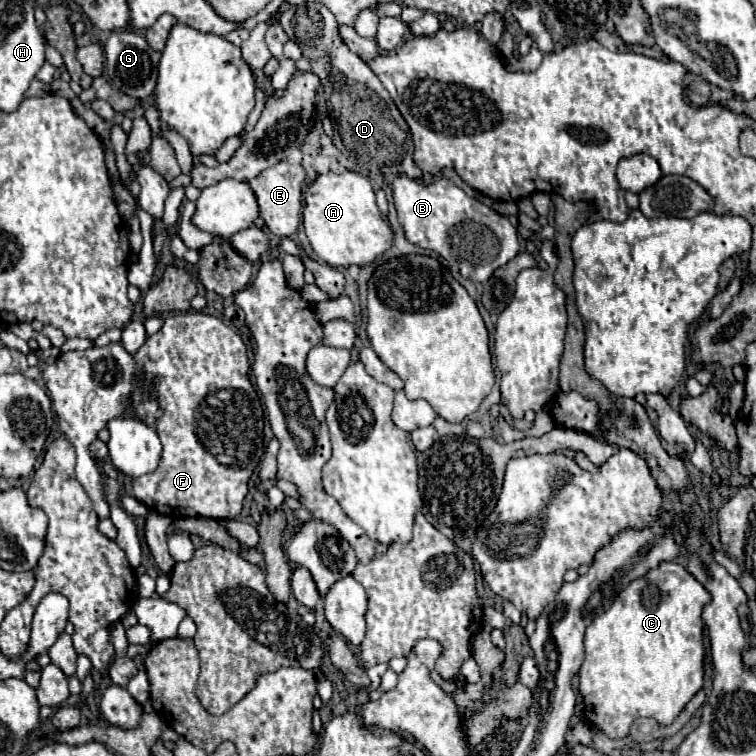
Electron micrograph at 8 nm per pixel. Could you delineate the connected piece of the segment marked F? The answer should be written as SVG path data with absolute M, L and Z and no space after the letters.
M196 312L172 314L156 334L146 338L146 344L134 354L134 362L152 380L162 410L162 416L156 420L156 432L160 432L162 440L162 460L154 472L132 480L136 500L172 520L186 516L214 520L236 518L248 492L248 480L264 452L264 412L248 378L250 366L242 338L220 318Z

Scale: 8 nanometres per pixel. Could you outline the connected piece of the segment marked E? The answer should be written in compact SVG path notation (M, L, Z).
M278 162L276 166L266 168L254 180L250 180L250 188L254 188L254 196L258 200L260 216L266 222L266 228L274 236L292 236L300 224L300 210L302 210L302 182L306 178L302 164L284 164Z

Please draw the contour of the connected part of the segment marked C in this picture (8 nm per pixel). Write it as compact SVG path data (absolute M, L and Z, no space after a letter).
M660 562L658 568L652 568L644 578L640 580L634 580L628 584L626 590L622 590L618 594L618 598L614 600L614 604L604 612L600 614L592 626L586 628L586 640L584 640L584 646L586 646L586 658L580 666L580 696L584 698L584 714L586 714L586 720L602 730L608 738L628 738L630 734L630 726L634 724L636 718L654 718L660 726L670 726L674 722L674 718L682 712L682 708L692 700L692 696L702 688L702 678L704 678L704 646L702 646L702 630L704 630L704 624L702 624L702 608L710 602L710 594L708 590L680 564L680 562Z

